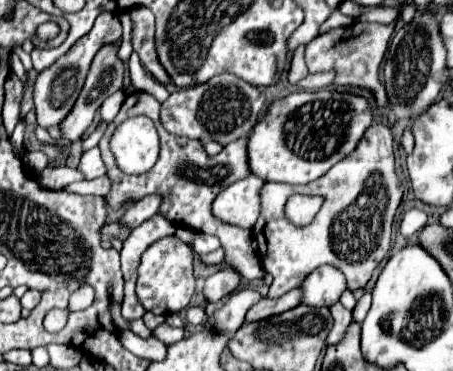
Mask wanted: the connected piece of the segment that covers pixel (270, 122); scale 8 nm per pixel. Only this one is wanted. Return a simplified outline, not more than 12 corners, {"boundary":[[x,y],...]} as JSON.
{"boundary":[[295,92],[249,136],[251,172],[309,184],[371,126],[363,96]]}

